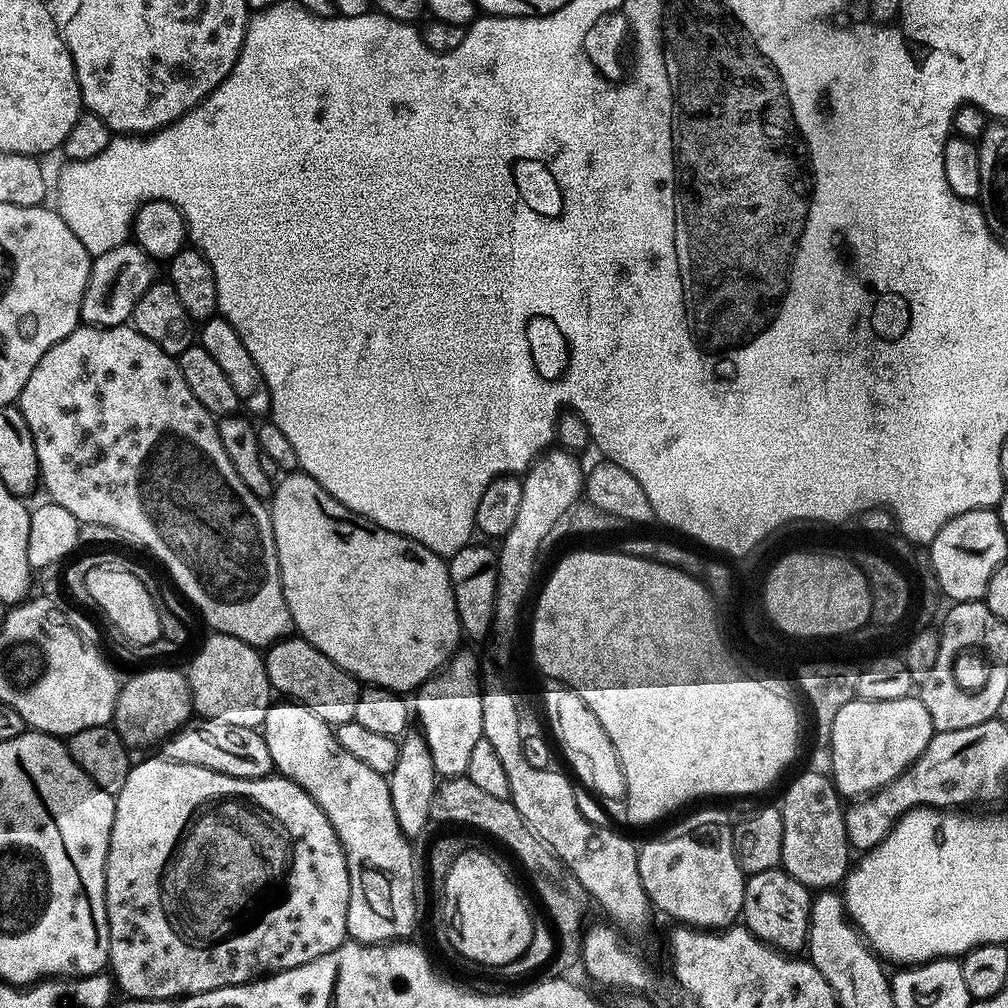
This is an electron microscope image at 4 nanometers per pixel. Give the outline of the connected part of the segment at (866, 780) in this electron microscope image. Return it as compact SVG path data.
M915 695L886 702L852 699L835 715L830 730L830 779L841 797L870 796L901 776L926 750L933 735L930 714Z

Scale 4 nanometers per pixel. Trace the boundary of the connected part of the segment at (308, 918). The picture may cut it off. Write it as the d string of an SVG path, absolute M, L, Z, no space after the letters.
M156 754L149 760L136 760L133 763L130 774L126 776L126 783L122 790L116 795L116 809L114 810L114 826L110 834L110 846L108 847L108 857L106 858L106 914L108 915L108 929L110 930L110 950L108 951L108 963L110 965L111 975L114 977L115 985L125 993L125 997L134 1000L175 1000L186 996L197 996L210 990L219 988L229 988L235 984L251 984L252 981L261 979L274 972L285 972L291 968L302 966L306 962L314 962L314 958L322 958L322 954L330 954L340 944L345 943L348 936L348 927L346 926L346 910L350 906L350 874L346 866L344 851L340 845L338 834L334 826L326 818L326 814L314 802L302 788L295 784L293 780L286 779L285 776L273 774L263 776L257 780L247 780L246 778L234 778L214 770L206 770L202 766L190 766L182 762L164 759L163 755Z

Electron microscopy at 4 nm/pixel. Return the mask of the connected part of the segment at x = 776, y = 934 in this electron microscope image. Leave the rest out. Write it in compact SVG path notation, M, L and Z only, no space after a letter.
M771 868L765 872L759 872L748 876L744 881L744 910L742 913L743 927L748 928L758 937L762 943L771 944L785 954L796 954L808 943L808 915L812 909L809 889L799 884L797 880L789 876L780 868Z

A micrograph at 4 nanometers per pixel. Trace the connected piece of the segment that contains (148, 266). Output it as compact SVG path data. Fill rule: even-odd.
M135 242L116 244L110 250L106 250L106 254L95 257L86 294L82 298L81 321L97 328L113 328L119 324L128 324L132 319L134 306L138 306L138 298L146 294L149 286L157 283L156 268L157 261L144 253Z

